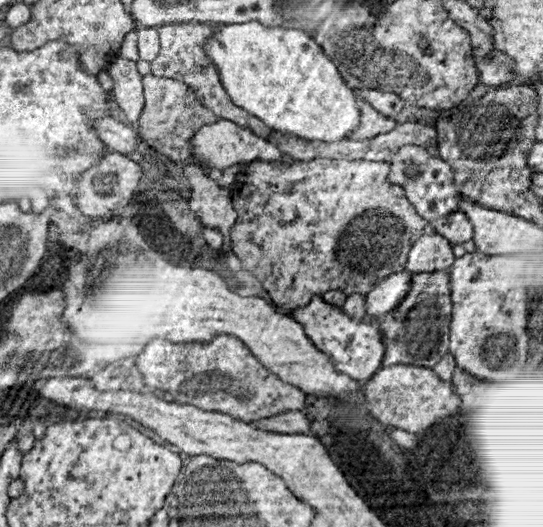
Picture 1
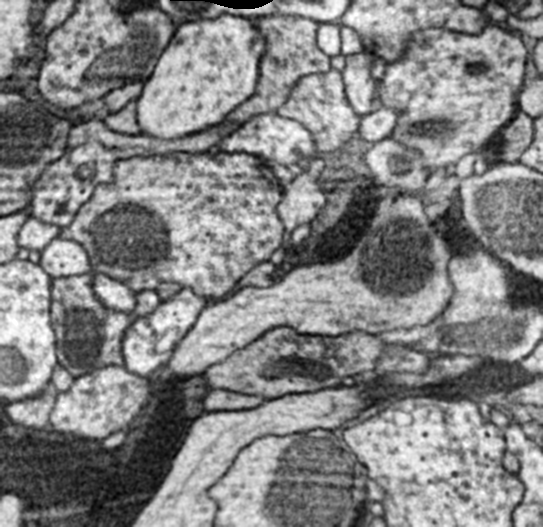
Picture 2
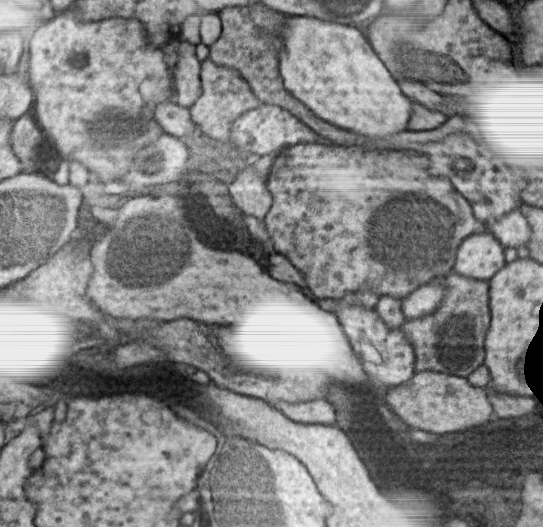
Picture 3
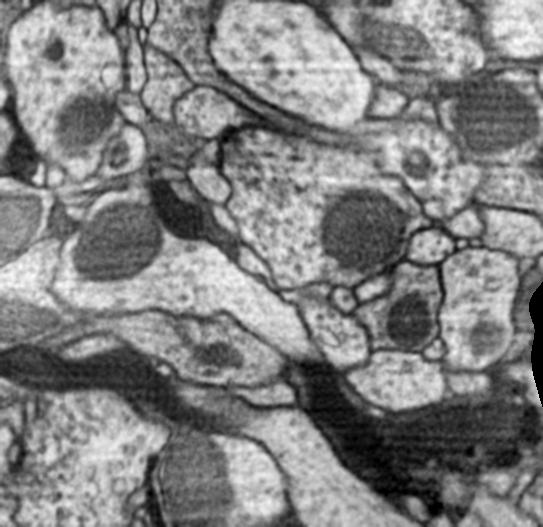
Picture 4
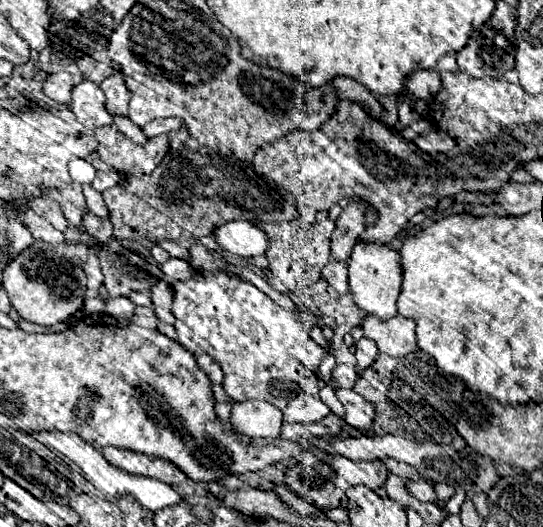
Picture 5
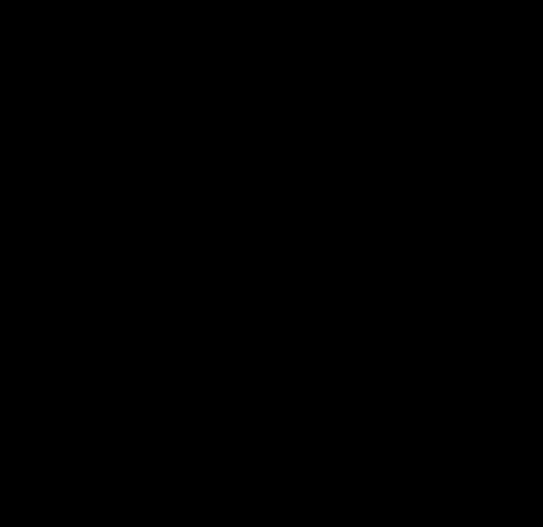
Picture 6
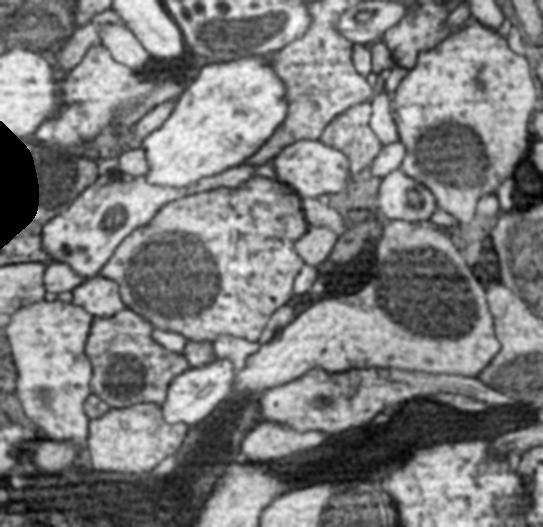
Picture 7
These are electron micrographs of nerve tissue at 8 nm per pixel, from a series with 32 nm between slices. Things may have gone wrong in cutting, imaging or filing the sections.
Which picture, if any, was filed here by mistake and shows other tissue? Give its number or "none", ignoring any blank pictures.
5

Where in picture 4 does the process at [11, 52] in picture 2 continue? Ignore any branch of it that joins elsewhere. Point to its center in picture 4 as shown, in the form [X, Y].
[520, 12]

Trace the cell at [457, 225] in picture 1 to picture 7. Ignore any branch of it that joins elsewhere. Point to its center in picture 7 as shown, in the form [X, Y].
[59, 279]

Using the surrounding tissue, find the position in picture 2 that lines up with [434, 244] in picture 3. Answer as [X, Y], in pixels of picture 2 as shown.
[107, 248]

